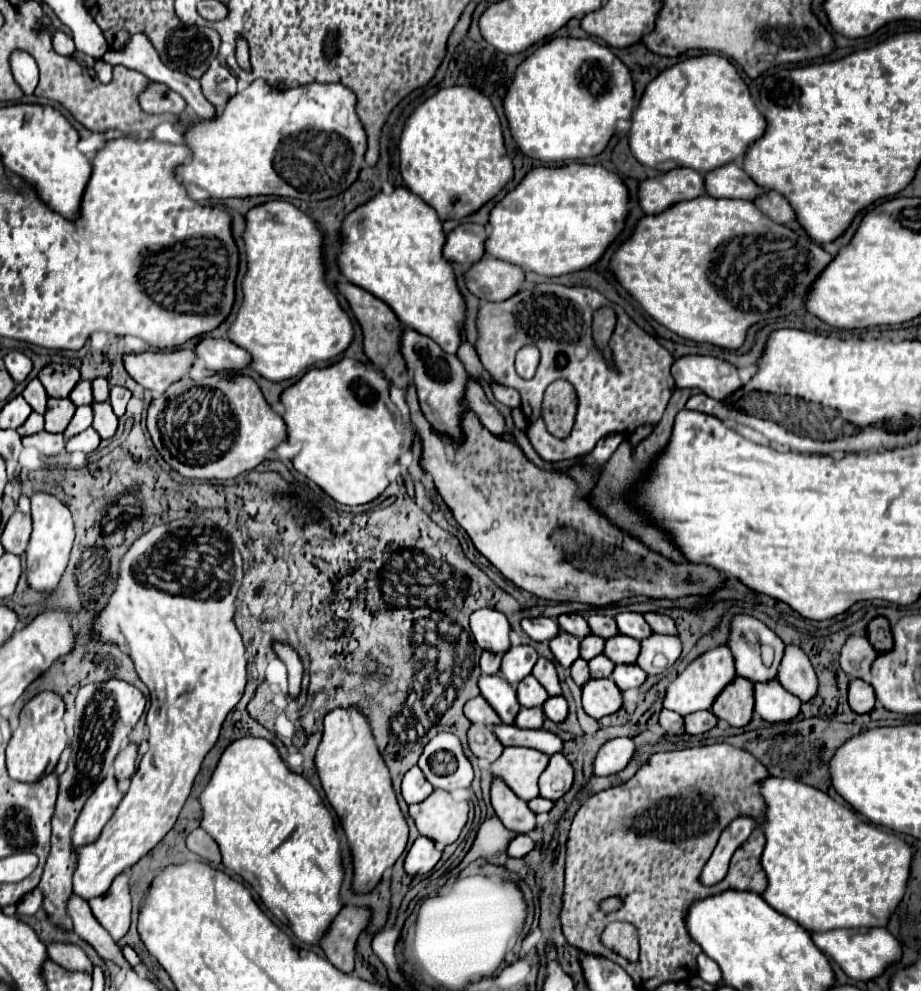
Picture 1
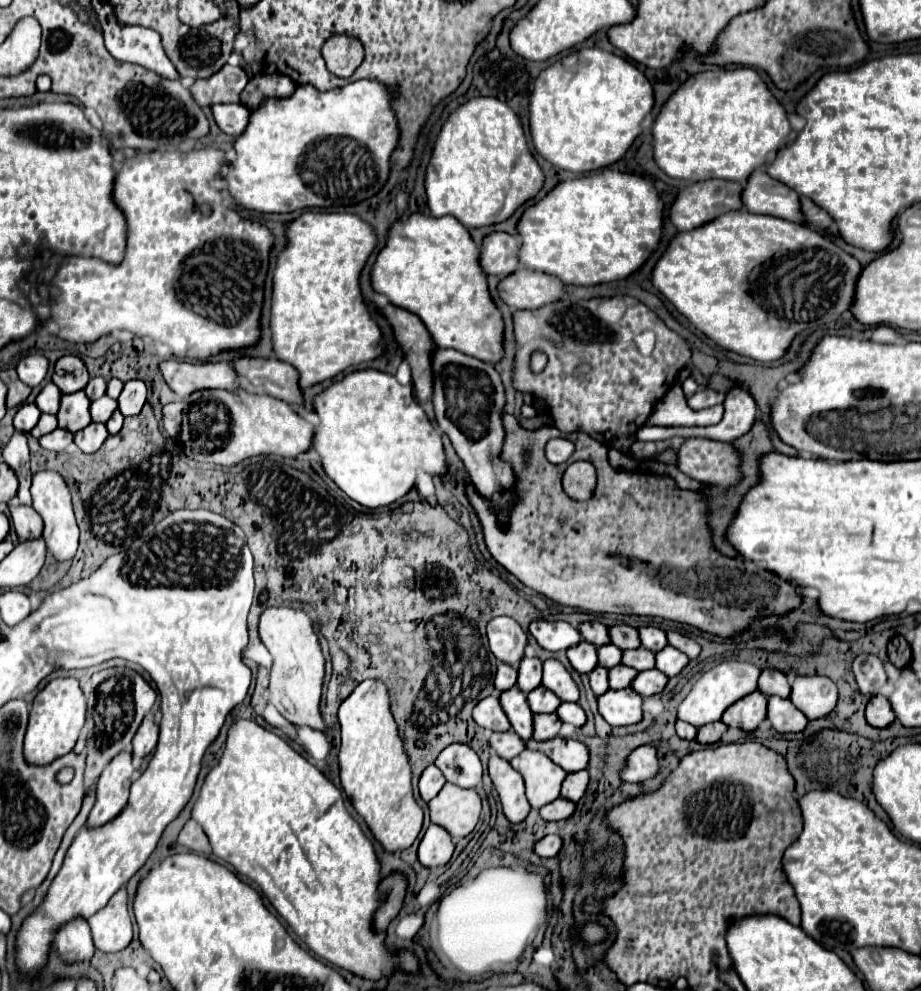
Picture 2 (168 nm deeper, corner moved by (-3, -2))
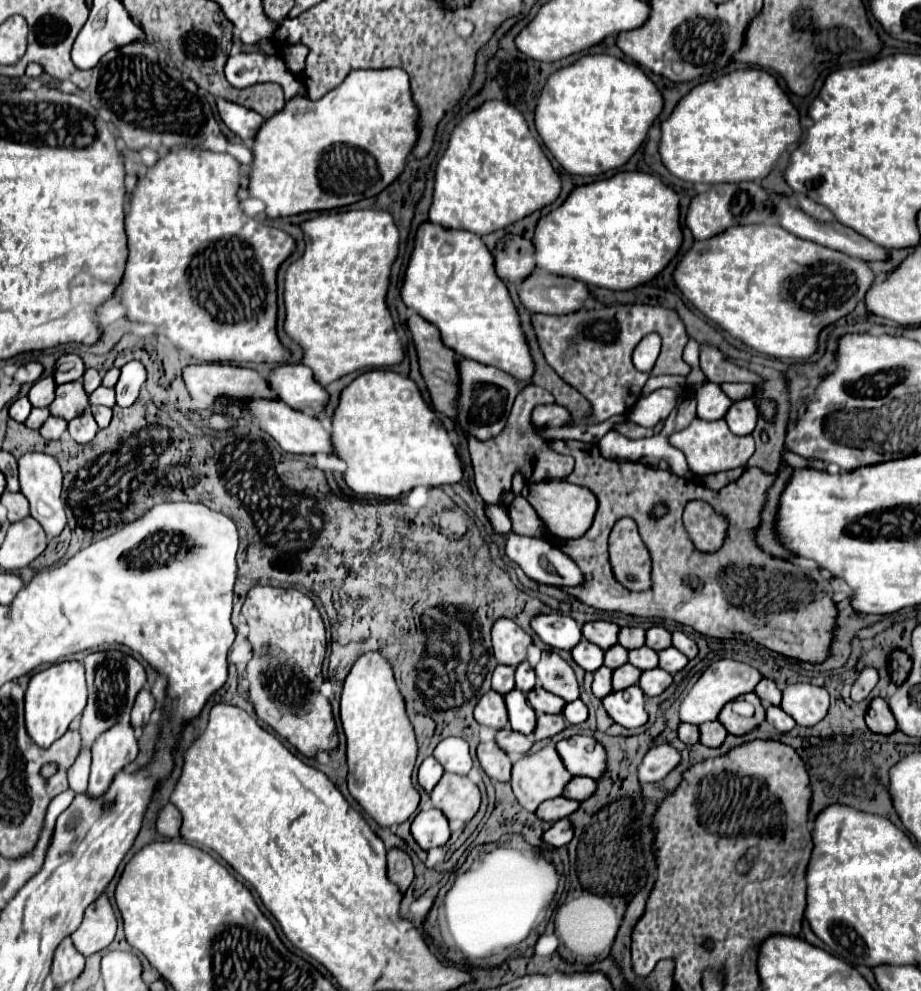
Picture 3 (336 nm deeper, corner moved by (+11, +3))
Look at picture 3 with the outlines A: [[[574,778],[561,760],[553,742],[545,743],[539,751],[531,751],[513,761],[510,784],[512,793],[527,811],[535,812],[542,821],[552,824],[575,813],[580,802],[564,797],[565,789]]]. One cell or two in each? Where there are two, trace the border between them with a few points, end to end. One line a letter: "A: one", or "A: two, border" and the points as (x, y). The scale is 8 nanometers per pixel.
A: two, border (563, 796), (545, 800), (536, 811)

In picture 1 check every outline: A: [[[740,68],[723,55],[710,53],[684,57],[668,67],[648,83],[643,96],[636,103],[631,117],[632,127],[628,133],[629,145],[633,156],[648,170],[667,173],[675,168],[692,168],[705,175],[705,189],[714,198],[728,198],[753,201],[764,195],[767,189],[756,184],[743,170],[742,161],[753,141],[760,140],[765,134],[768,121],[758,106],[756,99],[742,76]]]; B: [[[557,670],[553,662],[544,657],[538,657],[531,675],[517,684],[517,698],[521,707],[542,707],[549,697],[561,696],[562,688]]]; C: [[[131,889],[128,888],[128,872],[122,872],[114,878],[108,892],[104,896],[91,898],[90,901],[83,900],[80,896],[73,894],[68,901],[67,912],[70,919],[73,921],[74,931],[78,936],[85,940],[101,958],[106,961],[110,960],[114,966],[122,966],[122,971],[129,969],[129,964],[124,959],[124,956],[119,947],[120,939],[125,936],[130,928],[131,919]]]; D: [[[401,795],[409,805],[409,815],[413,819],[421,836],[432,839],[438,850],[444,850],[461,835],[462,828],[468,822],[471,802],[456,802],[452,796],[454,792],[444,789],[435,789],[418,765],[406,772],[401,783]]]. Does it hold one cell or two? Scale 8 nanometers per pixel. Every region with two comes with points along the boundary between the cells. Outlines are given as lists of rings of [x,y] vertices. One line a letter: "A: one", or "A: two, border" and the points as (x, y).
A: two, border (737, 161), (726, 162), (705, 175)
B: two, border (531, 675), (541, 685), (550, 696)
C: two, border (88, 901), (87, 903), (93, 917), (116, 942)
D: two, border (435, 789), (423, 800), (409, 805)

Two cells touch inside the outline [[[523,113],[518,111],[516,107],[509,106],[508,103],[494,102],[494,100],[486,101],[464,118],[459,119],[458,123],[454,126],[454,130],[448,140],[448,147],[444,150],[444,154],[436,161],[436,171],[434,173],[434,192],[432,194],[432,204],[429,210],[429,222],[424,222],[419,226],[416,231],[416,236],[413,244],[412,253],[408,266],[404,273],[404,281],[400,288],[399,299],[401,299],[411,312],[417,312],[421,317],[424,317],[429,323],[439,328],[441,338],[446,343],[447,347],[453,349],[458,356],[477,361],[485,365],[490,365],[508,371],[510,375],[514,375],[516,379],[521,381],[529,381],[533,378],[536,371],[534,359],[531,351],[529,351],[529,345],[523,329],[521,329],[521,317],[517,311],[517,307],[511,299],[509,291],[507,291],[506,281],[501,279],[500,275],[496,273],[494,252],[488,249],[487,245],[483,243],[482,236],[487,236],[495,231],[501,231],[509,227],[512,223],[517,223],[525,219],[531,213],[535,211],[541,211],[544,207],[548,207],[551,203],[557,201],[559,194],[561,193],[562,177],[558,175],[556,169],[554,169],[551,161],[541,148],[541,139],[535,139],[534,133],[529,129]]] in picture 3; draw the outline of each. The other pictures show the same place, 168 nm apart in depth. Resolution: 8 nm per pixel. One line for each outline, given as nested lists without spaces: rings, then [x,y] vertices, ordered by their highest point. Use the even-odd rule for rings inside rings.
[[[494,100],[459,119],[448,147],[435,163],[430,223],[487,236],[557,201],[562,177],[527,124],[516,107]]]
[[[430,221],[420,225],[416,232],[399,299],[409,311],[417,312],[439,328],[447,347],[458,356],[503,369],[521,381],[533,378],[536,368],[525,333],[521,329],[521,317],[507,291],[506,281],[496,273],[494,252],[483,243],[482,236],[464,230],[450,230]]]

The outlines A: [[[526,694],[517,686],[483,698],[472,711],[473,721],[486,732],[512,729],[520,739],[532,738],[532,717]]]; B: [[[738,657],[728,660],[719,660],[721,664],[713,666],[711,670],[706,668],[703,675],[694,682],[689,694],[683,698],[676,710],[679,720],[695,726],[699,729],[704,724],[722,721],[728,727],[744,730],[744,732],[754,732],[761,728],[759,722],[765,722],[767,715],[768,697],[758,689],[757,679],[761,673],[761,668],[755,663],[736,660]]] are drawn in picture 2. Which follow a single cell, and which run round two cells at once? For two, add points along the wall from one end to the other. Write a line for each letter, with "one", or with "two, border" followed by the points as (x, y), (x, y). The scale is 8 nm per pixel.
A: two, border (498, 693), (498, 701), (512, 728)
B: two, border (758, 689), (743, 695), (732, 703), (722, 713), (721, 720)

